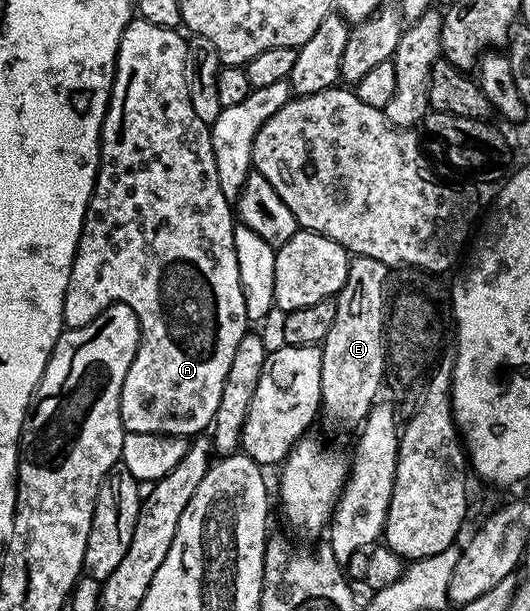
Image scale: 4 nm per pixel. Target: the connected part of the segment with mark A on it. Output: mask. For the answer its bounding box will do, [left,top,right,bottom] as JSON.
[64,19,250,438]

